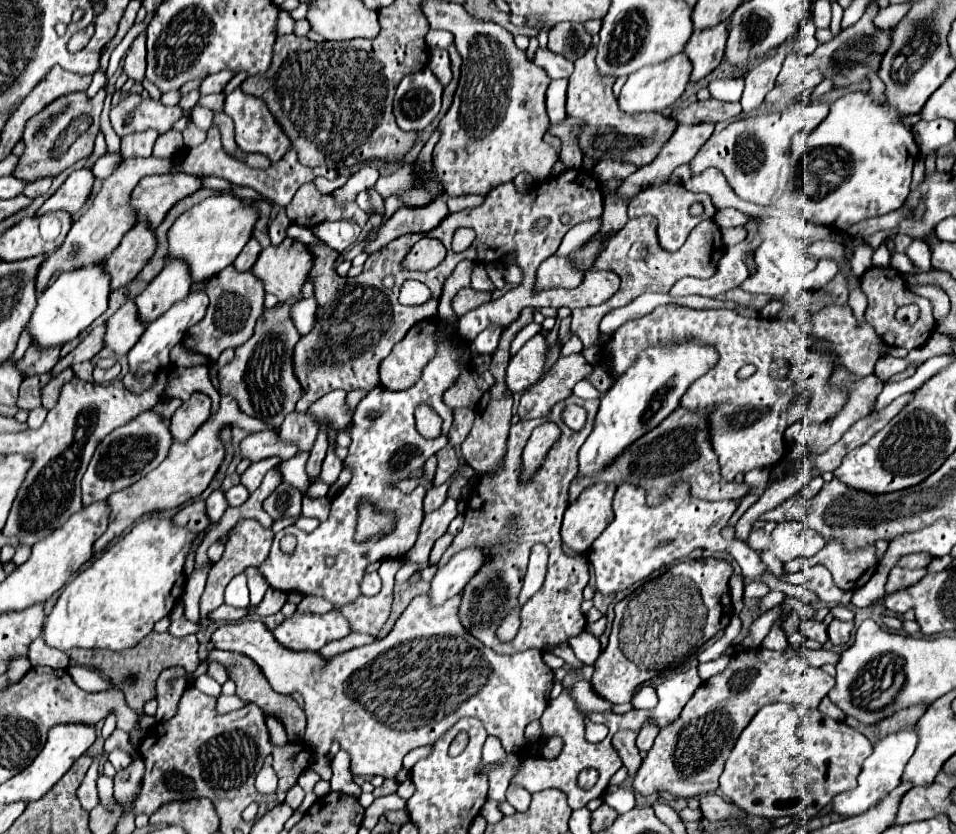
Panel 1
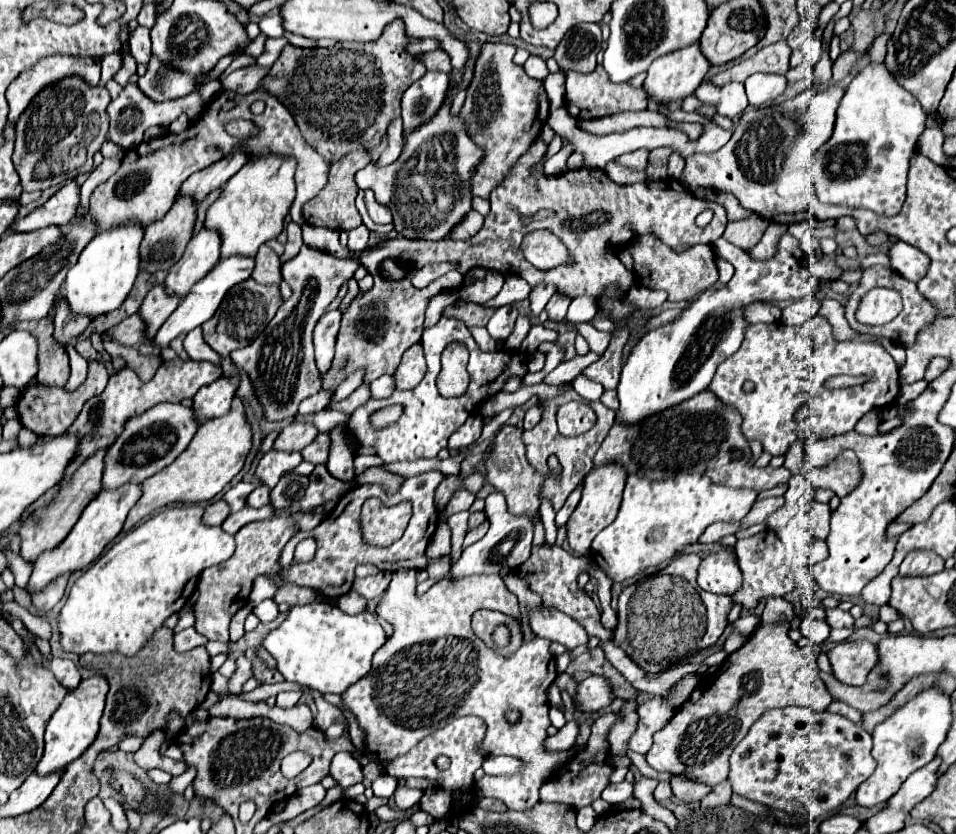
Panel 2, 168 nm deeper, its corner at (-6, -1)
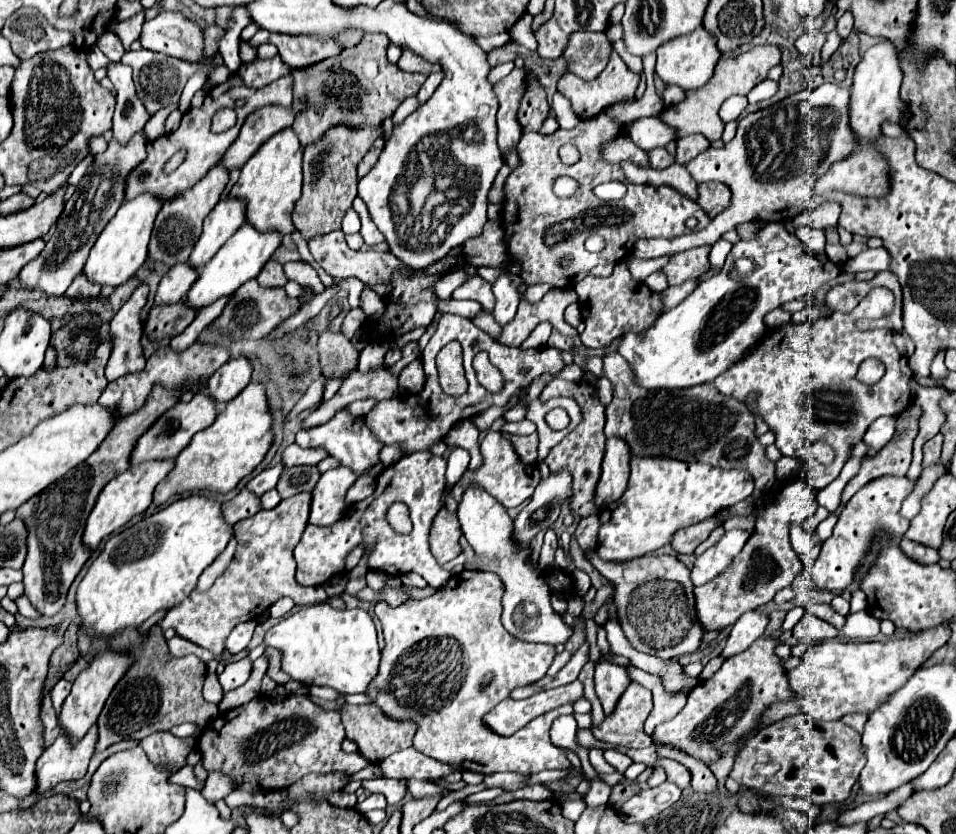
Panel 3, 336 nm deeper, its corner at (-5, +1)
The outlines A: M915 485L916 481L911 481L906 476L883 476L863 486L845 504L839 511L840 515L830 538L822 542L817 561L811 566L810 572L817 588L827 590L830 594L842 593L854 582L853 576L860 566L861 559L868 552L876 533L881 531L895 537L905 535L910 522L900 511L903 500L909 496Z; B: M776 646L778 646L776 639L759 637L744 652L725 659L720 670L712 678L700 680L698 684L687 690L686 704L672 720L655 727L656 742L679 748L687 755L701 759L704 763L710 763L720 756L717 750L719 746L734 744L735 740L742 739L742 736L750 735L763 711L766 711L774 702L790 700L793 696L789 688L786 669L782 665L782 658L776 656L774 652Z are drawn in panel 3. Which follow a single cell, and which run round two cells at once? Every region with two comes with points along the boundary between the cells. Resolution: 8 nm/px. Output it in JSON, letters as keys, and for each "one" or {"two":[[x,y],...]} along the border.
{"A":"one","B":"one"}

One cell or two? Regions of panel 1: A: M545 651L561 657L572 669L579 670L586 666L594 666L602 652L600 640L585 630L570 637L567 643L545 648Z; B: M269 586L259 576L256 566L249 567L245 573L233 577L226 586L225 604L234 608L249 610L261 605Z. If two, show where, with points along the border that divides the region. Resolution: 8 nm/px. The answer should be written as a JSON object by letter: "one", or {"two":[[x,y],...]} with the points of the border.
{"A":{"two":[[568,643],[573,654],[585,666]]},"B":{"two":[[245,573],[249,605],[251,607]]}}

